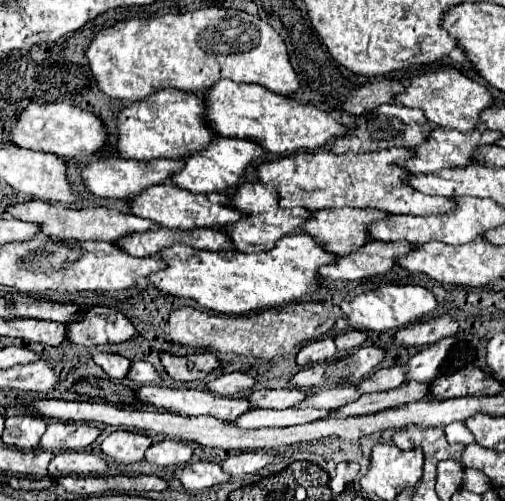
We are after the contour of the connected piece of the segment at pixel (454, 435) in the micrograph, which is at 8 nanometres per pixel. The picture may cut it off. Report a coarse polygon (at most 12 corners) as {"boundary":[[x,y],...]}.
{"boundary":[[463,422],[447,424],[445,434],[451,444],[471,444],[471,432]]}

